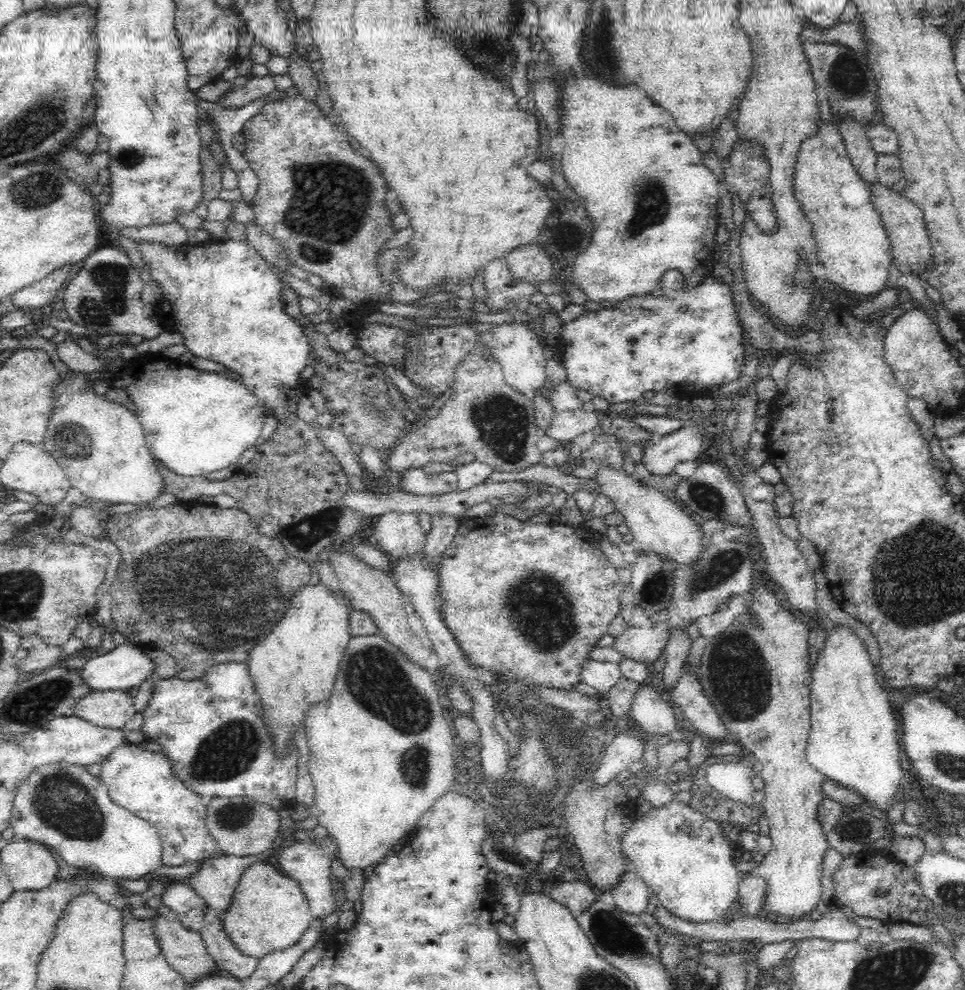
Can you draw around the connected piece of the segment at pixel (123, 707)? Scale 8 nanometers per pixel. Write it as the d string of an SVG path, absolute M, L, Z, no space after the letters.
M92 690L75 706L76 716L100 728L121 729L134 714L133 698L124 692Z

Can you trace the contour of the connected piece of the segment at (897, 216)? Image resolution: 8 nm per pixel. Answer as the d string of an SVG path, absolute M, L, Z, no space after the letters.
M880 181L870 183L871 202L874 209L880 213L883 227L891 243L893 263L898 272L908 271L922 276L932 264L932 247L924 224L923 213L912 201L904 198L899 188L888 188Z

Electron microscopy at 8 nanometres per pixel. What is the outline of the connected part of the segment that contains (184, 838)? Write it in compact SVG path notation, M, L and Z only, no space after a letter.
M134 743L121 745L102 761L100 778L114 803L156 828L162 843L162 865L196 862L216 852L216 841L209 834L205 824L205 801L175 776L172 763L163 754L146 752Z

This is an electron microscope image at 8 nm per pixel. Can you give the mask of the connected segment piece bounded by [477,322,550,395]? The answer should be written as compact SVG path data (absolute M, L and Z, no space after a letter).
M507 324L502 326L493 325L493 327L483 334L480 344L487 344L493 352L499 365L503 368L503 374L508 384L511 385L517 393L524 395L535 395L540 388L550 385L550 380L546 374L547 359L544 357L544 348L524 324Z

